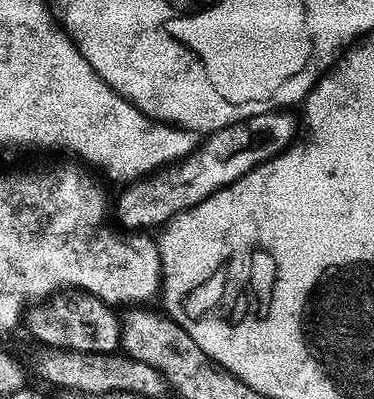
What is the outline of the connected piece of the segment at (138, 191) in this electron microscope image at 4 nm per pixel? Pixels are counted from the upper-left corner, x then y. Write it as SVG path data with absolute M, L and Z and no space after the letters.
M279 109L225 126L205 136L199 147L185 158L167 164L154 174L133 180L116 203L116 215L124 226L121 228L142 231L150 229L146 227L164 225L172 215L186 211L204 197L252 170L258 163L285 150L295 140L294 130L300 127L299 120L297 123L290 113L289 110Z

